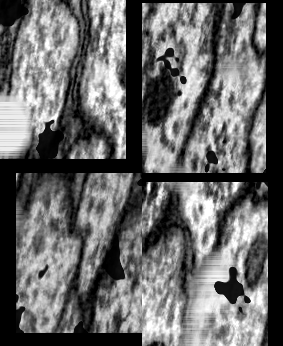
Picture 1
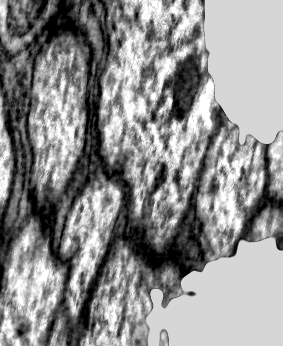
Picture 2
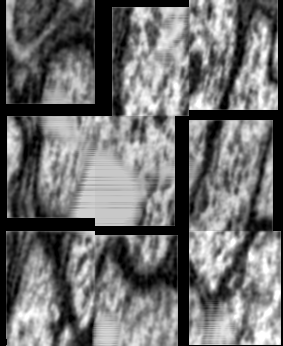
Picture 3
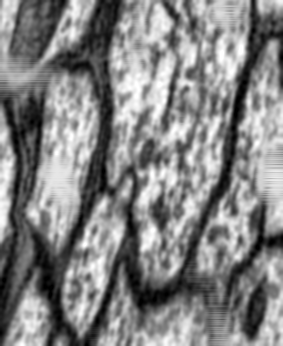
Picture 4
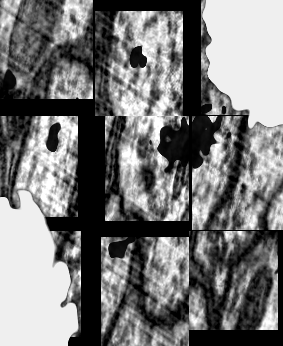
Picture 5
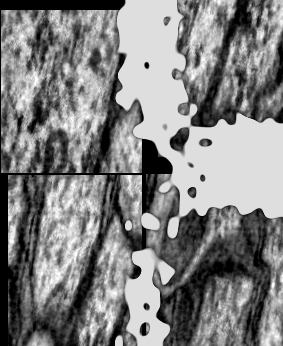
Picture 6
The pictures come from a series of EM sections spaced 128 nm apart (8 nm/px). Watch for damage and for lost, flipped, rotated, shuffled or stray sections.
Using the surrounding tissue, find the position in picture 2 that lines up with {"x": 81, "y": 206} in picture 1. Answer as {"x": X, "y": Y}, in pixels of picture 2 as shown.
{"x": 65, "y": 220}

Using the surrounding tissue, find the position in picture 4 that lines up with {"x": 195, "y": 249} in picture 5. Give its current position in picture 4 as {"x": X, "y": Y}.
{"x": 200, "y": 266}

